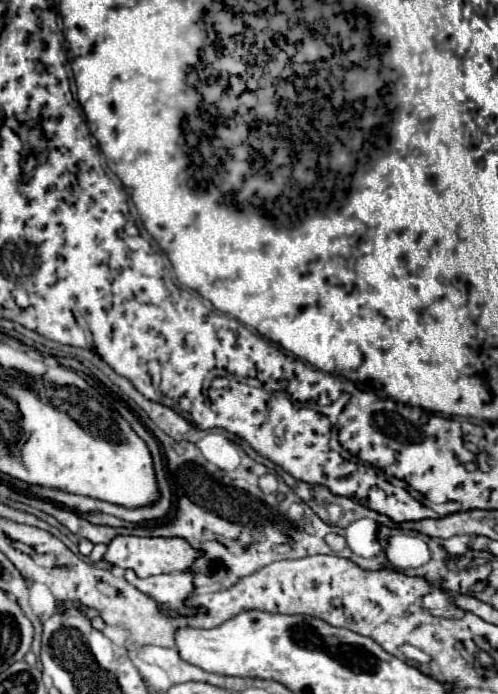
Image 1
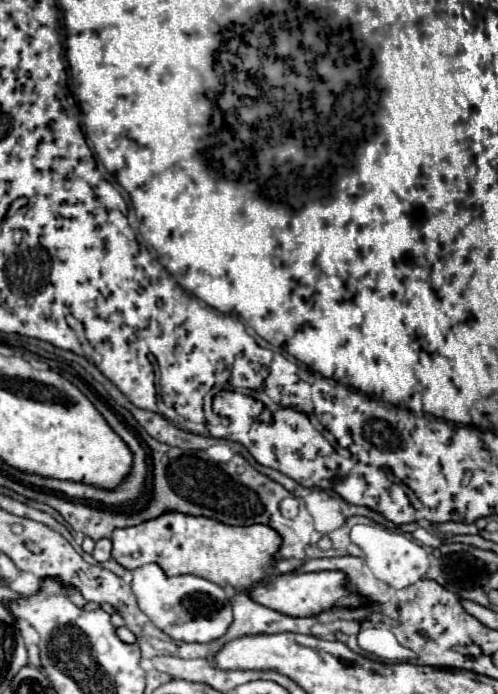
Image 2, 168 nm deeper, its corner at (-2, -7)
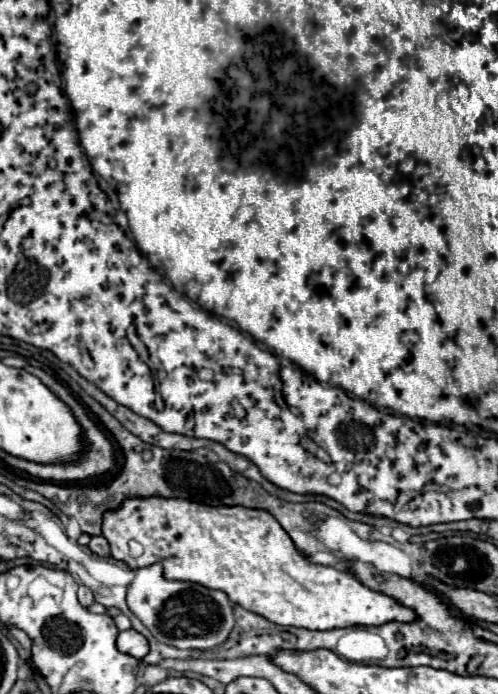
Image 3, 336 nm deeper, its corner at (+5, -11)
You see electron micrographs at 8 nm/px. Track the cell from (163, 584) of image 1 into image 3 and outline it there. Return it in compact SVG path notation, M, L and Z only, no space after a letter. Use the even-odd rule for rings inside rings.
M161 564L139 568L135 572L135 580L127 590L127 604L159 642L175 648L215 648L227 640L235 624L233 604L225 592L193 582L167 580Z

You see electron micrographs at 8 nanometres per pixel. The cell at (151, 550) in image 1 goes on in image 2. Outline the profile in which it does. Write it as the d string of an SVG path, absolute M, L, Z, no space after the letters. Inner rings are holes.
M168 512L162 514L156 520L142 522L140 526L126 528L126 530L114 530L112 532L112 558L124 566L126 570L136 570L144 564L156 562L166 576L178 576L178 574L194 574L202 576L218 586L230 584L234 590L246 590L256 602L278 610L288 616L312 616L322 610L328 610L332 606L362 606L366 604L358 594L350 592L346 588L346 576L342 572L312 572L312 574L272 574L264 576L264 570L270 568L272 558L278 550L278 534L272 528L266 528L262 524L254 526L226 526L218 524L216 520L208 520L204 516L186 516L180 512Z

